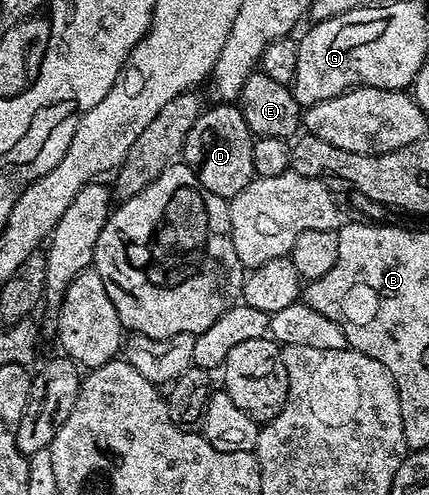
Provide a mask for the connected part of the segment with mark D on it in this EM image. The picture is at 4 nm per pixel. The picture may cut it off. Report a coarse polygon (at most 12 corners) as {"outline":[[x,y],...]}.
{"outline":[[240,107],[206,109],[182,161],[213,196],[254,180],[253,137]]}

